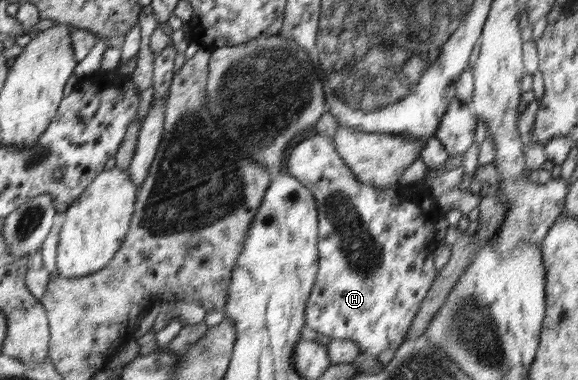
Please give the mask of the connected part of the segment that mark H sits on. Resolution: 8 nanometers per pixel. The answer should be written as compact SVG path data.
M307 135L305 139L301 139L291 153L287 154L285 159L287 168L285 171L289 175L295 176L307 189L311 190L313 197L316 199L318 211L318 237L317 237L317 250L319 250L319 269L317 269L317 277L315 277L315 285L311 289L311 295L307 299L307 307L305 307L305 325L309 329L314 329L317 333L328 335L332 339L343 339L353 341L360 345L363 355L370 355L377 358L383 351L389 349L395 351L400 347L404 341L407 330L414 320L415 314L421 307L421 302L427 296L431 284L435 281L438 271L435 269L433 252L437 248L439 241L435 238L435 225L437 219L433 221L431 213L427 215L427 219L421 219L421 207L415 199L415 195L407 189L402 189L399 183L390 185L389 187L373 187L367 183L359 183L359 179L355 179L355 175L351 173L351 169L347 167L346 163L341 159L341 156L335 149L335 145L331 138L324 137L323 135Z

